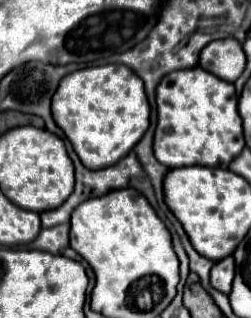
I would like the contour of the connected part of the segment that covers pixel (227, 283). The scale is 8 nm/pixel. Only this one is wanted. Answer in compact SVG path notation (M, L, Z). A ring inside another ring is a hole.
M225 257L221 261L217 261L213 265L211 271L211 285L221 291L221 293L229 293L231 291L231 283L233 283L233 275L235 275L235 263L231 257Z

